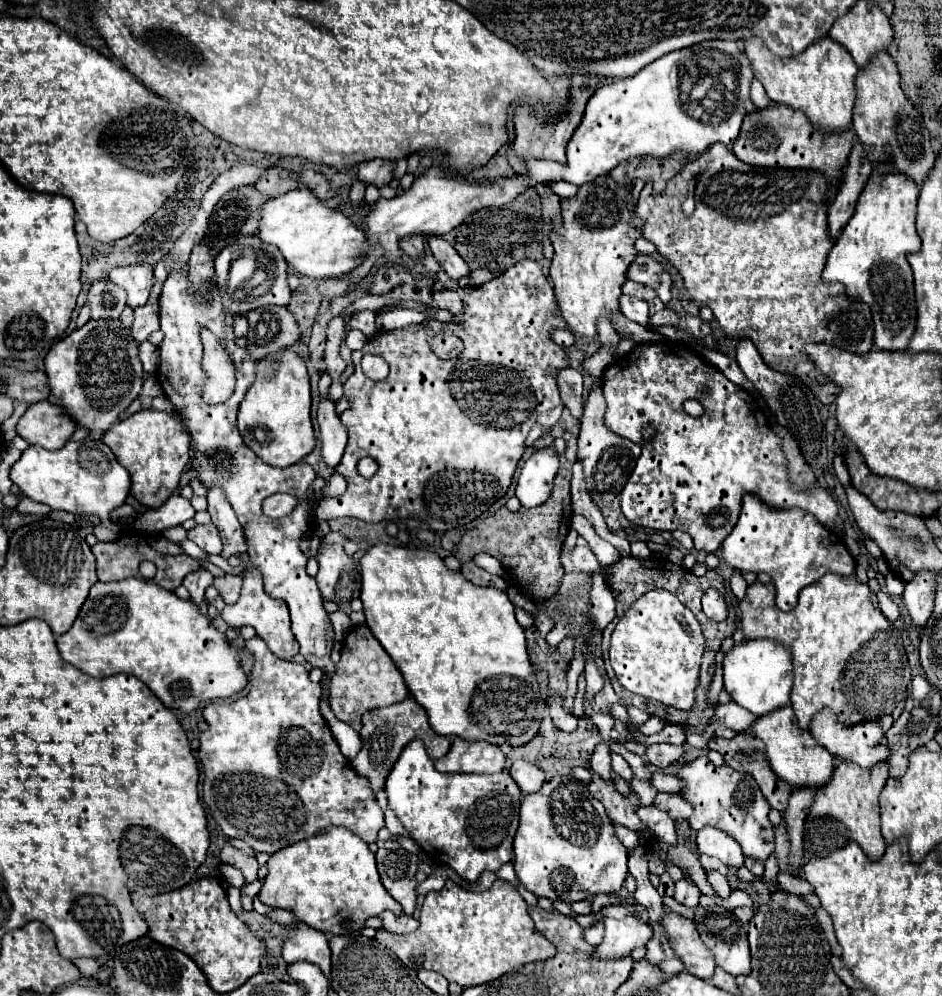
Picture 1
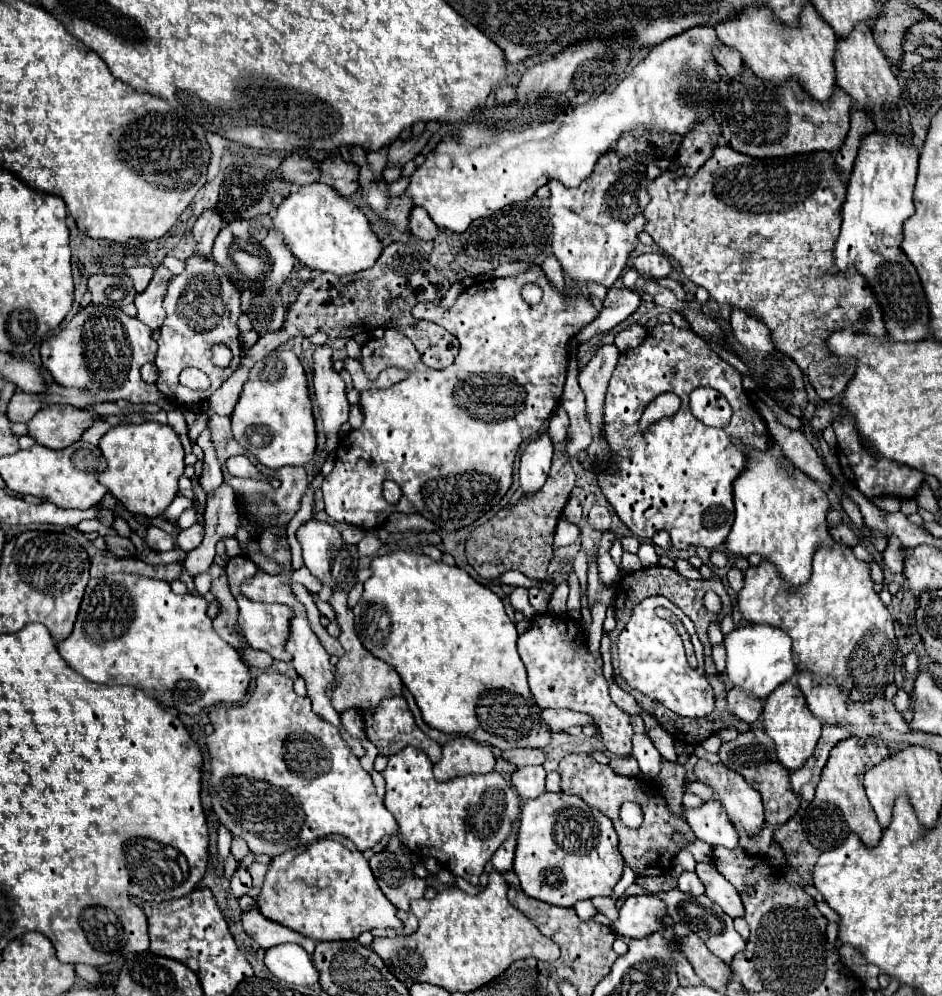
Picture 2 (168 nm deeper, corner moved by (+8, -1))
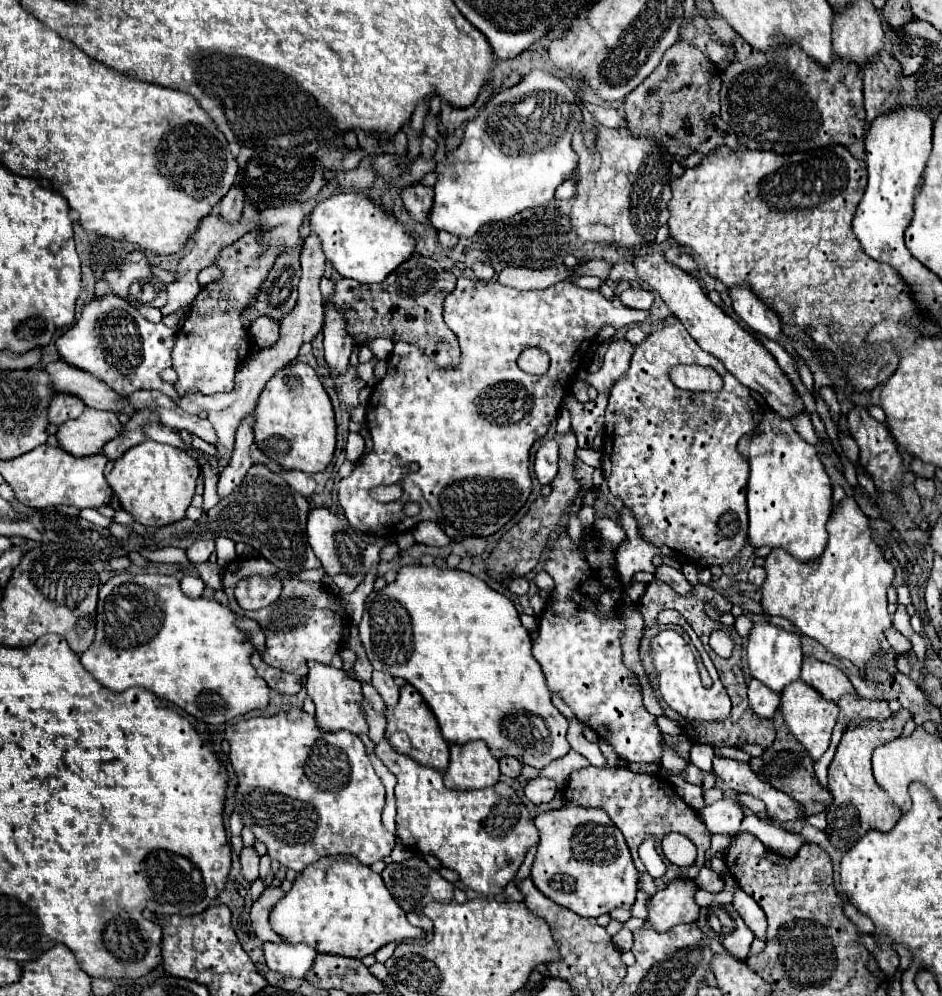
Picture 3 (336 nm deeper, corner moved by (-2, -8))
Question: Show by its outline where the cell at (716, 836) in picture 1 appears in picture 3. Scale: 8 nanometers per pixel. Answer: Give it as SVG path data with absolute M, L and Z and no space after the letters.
M721 799L713 805L707 805L699 815L711 833L735 835L739 831L739 825L741 825L745 811L739 805L739 801Z

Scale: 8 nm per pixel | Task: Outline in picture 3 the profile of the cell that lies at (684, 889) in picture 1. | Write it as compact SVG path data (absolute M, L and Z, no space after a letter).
M707 865L699 871L699 875L697 875L695 881L697 881L699 887L705 889L705 891L711 891L711 893L723 891L723 879L721 879L721 875L715 873L715 871L713 871L711 867L707 867Z

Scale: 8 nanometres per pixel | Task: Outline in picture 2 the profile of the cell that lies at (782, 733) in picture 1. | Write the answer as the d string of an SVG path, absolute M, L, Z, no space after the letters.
M785 682L781 688L777 688L763 706L763 730L771 740L775 742L777 750L777 760L789 770L799 770L805 766L805 762L813 756L815 746L821 736L821 722L809 712L807 702L799 690L797 684Z

